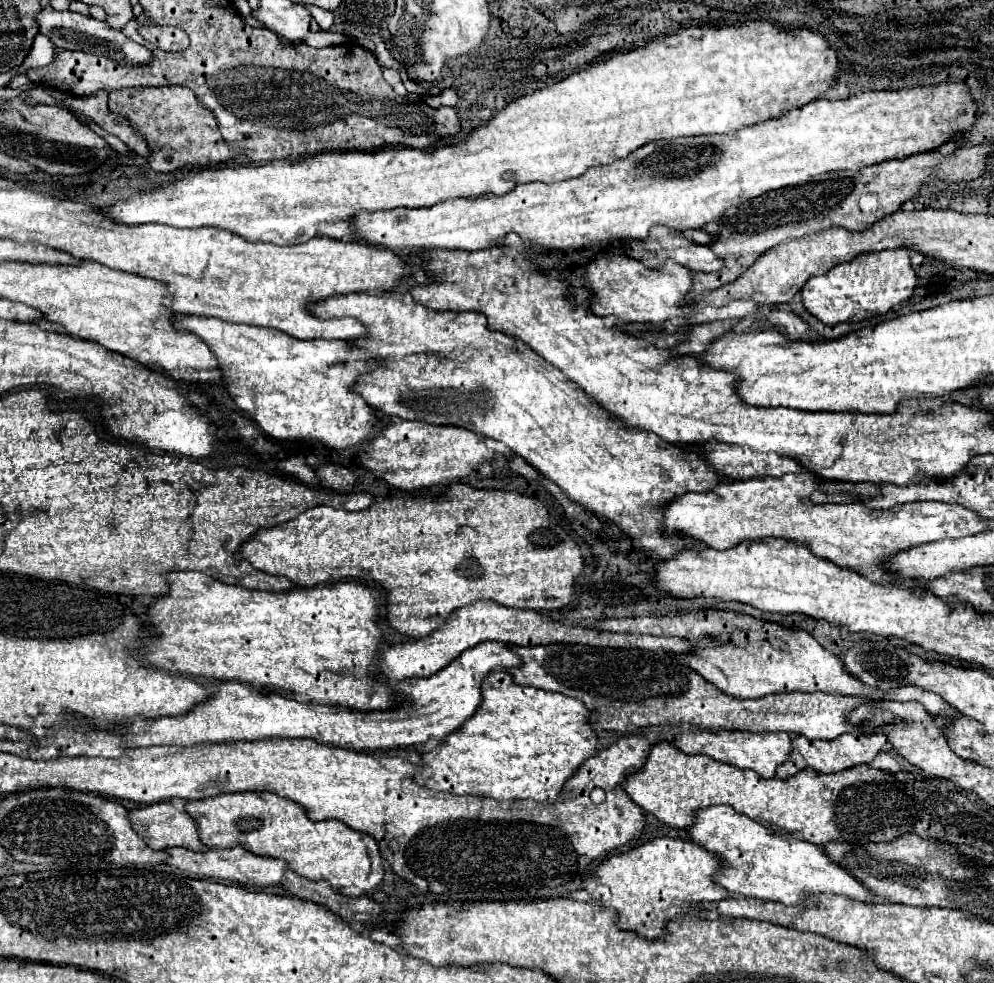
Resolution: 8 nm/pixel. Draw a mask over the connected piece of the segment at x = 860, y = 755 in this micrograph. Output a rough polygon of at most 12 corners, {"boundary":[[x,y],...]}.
{"boundary":[[882,731],[834,741],[794,737],[788,779],[812,767],[818,773],[872,763],[886,743]]}

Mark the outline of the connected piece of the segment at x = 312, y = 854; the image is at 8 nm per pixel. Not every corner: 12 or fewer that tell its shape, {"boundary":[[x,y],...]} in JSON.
{"boundary":[[276,793],[188,801],[210,849],[236,845],[358,897],[370,835]]}

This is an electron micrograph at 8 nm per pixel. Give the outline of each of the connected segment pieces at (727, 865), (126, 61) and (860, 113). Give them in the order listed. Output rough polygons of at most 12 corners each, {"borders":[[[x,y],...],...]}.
{"borders":[[[728,805],[688,833],[722,857],[734,895],[816,905],[882,901],[824,847]],[[46,7],[40,33],[58,49],[148,65],[150,51],[120,29]],[[964,83],[812,101],[558,183],[360,211],[386,249],[702,229],[828,171],[940,147]]]}

